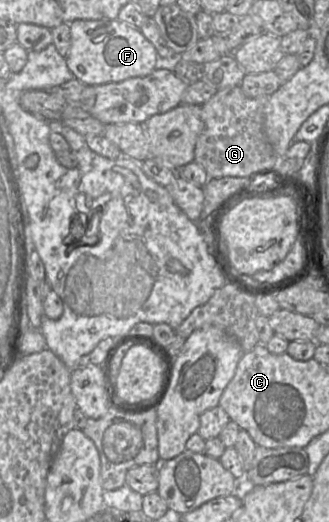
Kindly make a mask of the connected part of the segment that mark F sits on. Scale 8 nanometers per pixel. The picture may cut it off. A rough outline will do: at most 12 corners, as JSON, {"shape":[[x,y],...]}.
{"shape":[[75,20],[66,63],[86,86],[161,64],[140,29]]}

